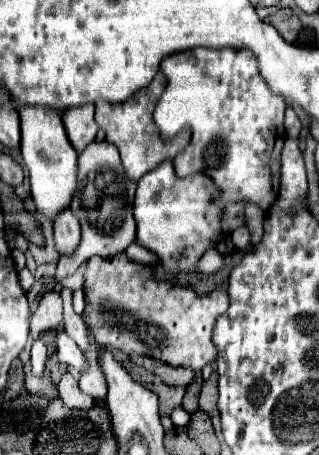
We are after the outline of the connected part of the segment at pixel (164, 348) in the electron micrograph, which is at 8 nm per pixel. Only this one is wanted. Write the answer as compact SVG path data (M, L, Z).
M123 252L111 260L93 256L87 262L83 292L85 292L83 314L89 312L89 316L85 316L85 324L93 328L93 336L99 340L101 346L115 348L125 354L153 356L169 366L175 368L183 366L193 370L201 370L205 364L211 364L217 356L217 348L211 342L211 332L217 316L221 316L221 312L227 312L229 308L229 296L225 290L213 290L209 294L199 296L191 288L181 288L171 280L157 280L149 266L131 262Z

